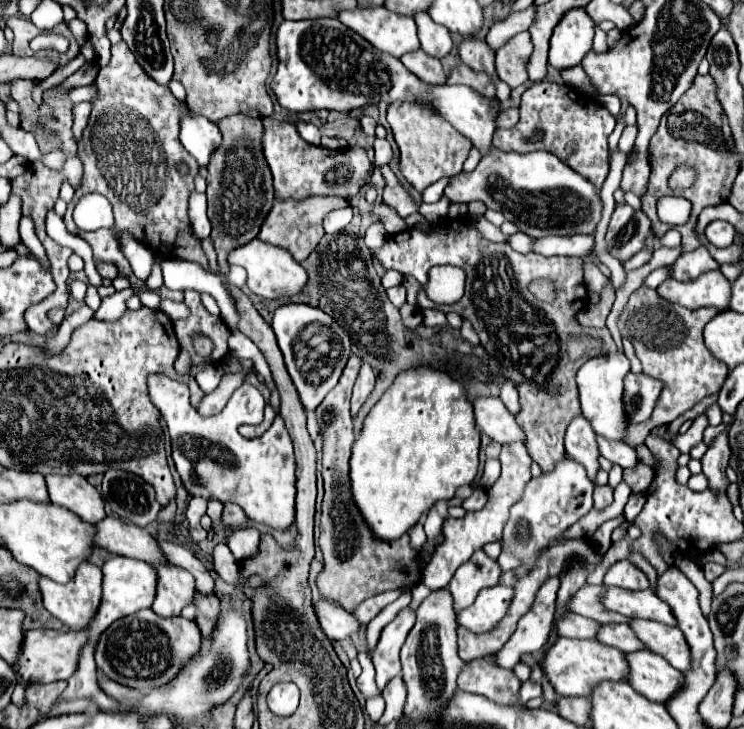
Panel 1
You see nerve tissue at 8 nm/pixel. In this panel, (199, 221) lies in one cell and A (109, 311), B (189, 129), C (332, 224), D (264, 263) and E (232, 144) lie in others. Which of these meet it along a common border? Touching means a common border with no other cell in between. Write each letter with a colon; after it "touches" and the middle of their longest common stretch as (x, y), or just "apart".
A: apart
B: apart
C: apart
D: apart
E: touches (207, 214)

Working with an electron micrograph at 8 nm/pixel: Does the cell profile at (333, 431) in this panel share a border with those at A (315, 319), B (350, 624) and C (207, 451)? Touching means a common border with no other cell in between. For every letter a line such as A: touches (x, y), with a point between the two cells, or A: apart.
A: touches (336, 383)
B: touches (337, 603)
C: apart

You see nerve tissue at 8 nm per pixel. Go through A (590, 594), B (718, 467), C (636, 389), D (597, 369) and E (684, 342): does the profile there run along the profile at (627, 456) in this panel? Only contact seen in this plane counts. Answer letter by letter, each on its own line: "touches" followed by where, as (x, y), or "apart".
A: apart
B: apart
C: apart
D: touches (608, 438)
E: touches (629, 444)

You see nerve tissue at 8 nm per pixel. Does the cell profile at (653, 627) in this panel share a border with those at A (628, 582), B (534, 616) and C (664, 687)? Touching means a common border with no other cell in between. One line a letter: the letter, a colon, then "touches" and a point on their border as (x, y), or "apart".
A: apart
B: apart
C: touches (664, 658)

